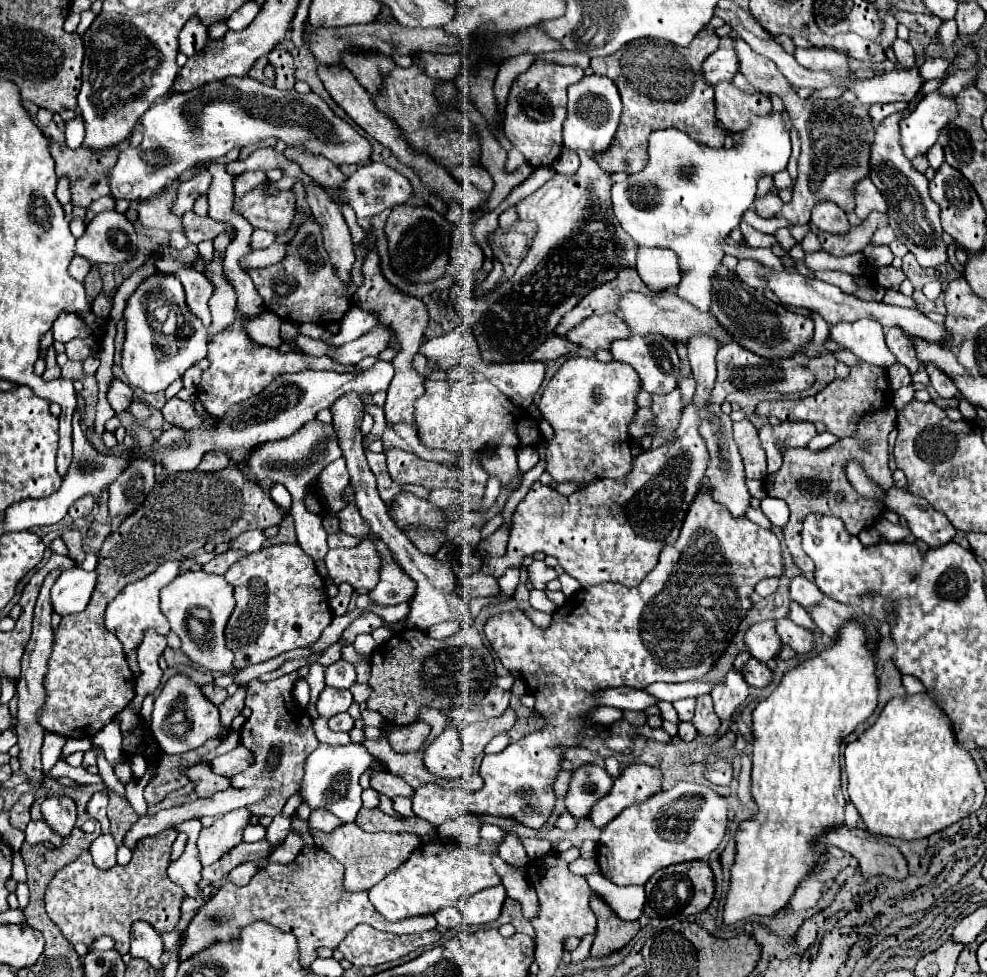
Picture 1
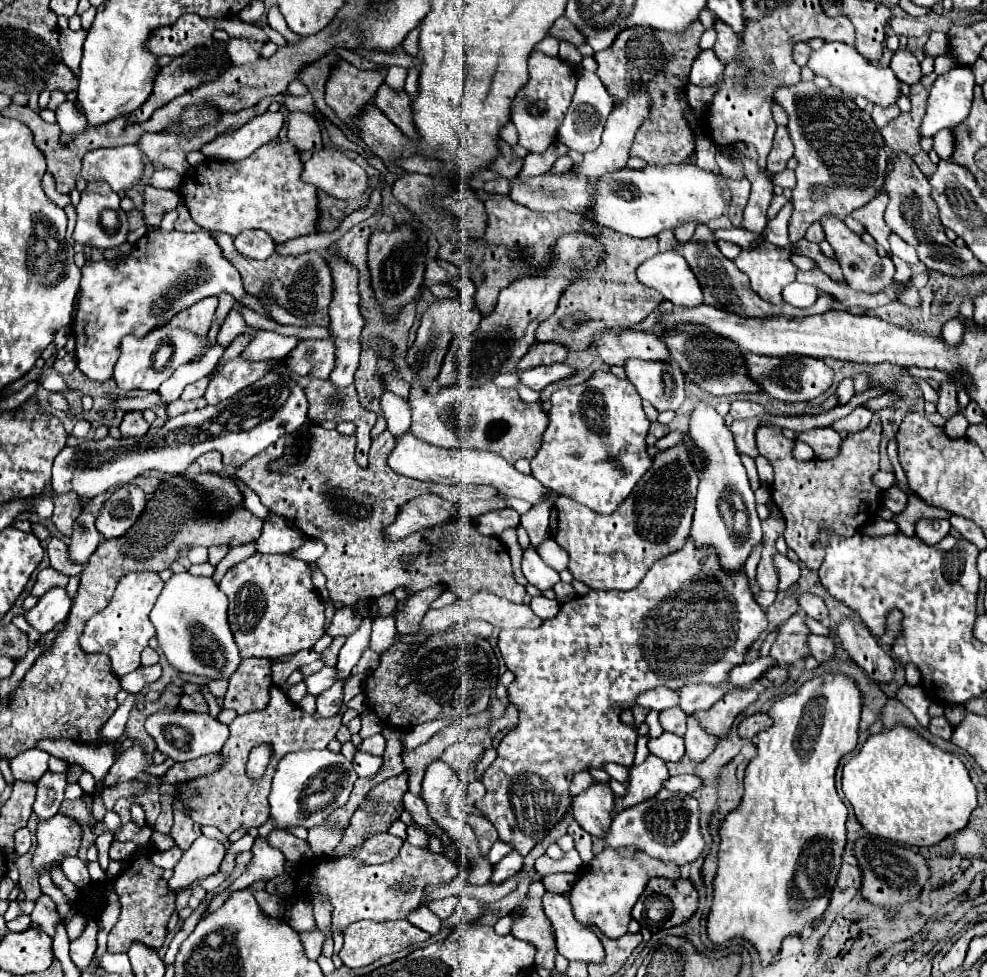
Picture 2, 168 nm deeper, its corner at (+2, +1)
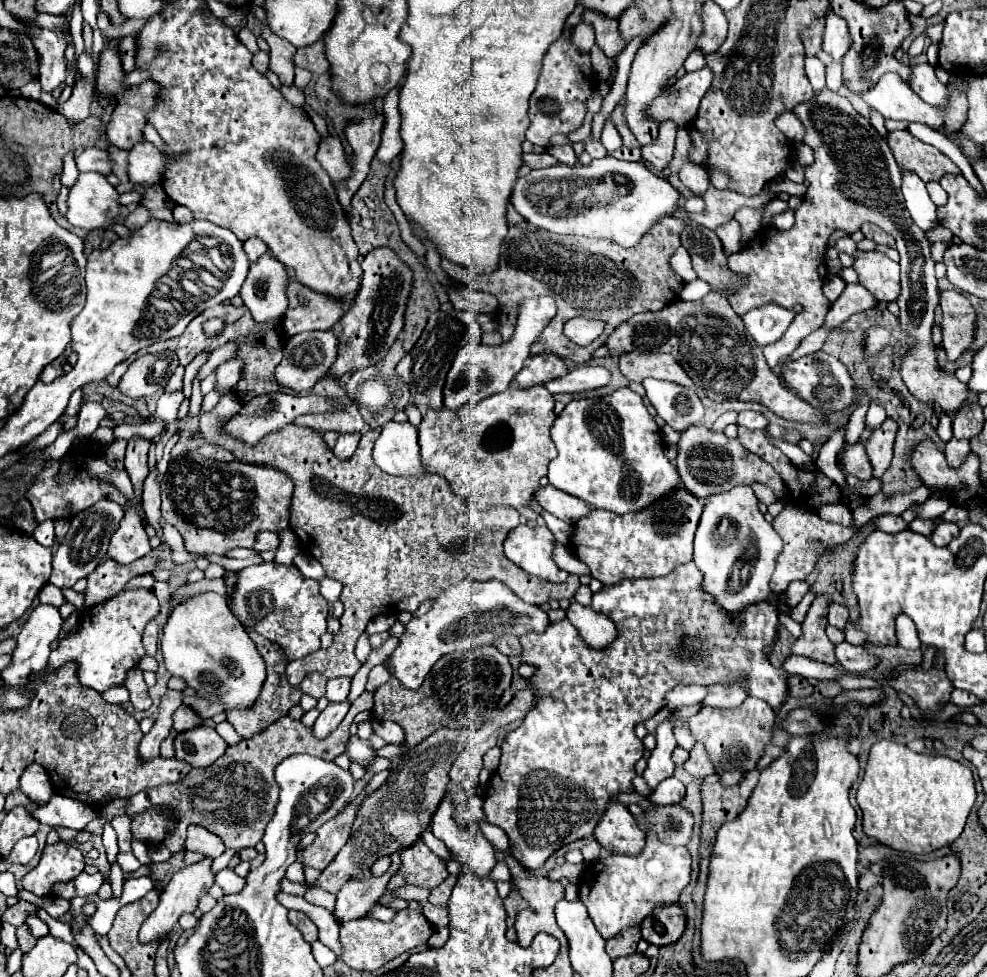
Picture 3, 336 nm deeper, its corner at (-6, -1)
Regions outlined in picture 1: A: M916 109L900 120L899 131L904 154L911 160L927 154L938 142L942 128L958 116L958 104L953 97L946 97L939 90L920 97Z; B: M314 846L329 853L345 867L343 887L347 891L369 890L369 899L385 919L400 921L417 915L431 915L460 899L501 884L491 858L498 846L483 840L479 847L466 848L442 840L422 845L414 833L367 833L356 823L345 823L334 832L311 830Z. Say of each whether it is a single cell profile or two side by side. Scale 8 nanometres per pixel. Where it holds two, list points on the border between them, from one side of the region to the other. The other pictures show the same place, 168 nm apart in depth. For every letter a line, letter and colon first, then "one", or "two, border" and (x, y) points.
A: one
B: two, border (422, 845), (399, 866), (368, 889)

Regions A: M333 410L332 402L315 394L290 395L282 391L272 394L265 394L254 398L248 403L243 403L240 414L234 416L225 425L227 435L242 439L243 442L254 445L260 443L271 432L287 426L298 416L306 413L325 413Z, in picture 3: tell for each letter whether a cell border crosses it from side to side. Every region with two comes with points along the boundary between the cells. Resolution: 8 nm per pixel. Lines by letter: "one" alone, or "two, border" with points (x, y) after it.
A: one

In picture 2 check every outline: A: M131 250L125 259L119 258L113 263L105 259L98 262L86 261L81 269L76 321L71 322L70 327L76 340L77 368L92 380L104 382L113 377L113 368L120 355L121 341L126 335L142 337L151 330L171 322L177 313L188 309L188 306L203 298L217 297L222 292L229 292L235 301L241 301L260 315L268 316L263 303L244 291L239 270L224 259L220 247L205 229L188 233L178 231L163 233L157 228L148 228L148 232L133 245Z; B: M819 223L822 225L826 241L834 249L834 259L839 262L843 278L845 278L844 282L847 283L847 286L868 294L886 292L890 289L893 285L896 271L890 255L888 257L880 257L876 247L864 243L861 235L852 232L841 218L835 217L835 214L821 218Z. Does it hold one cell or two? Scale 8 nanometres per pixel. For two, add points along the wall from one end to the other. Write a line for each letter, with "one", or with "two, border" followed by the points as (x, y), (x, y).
A: one
B: one

